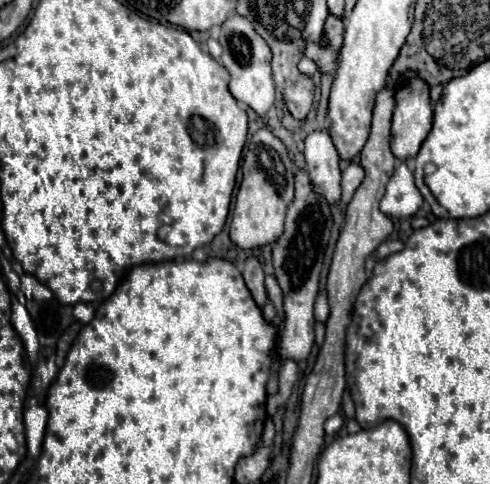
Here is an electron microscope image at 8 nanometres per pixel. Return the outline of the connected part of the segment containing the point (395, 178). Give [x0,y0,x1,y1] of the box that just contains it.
[380,161,422,217]

